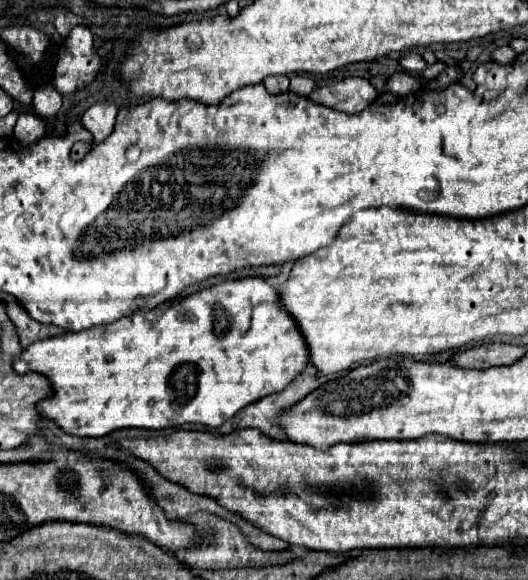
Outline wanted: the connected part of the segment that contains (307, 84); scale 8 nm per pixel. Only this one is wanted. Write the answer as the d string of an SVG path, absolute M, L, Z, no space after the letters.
M292 75L290 77L290 91L308 97L312 89L314 89L314 81L310 77L304 77L304 75Z

